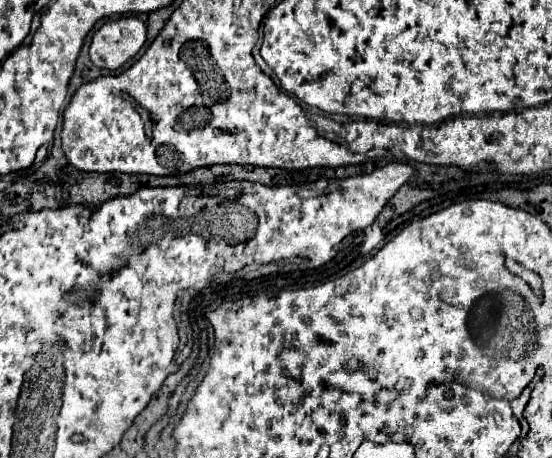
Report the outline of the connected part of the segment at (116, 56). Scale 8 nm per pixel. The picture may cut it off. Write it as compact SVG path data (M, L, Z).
M136 17L104 23L92 37L90 59L96 67L118 69L132 59L146 41L146 25Z

